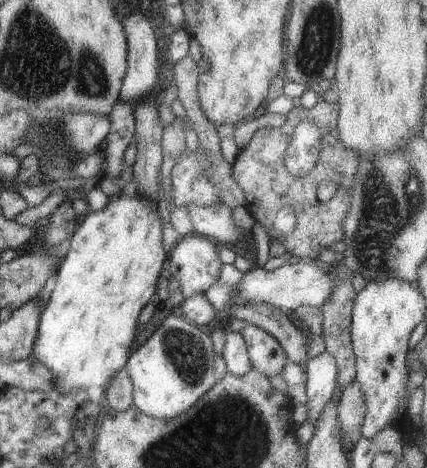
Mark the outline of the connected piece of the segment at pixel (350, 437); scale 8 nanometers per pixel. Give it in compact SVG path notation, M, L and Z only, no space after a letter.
M356 378L342 390L338 413L343 439L351 448L362 437L360 428L366 415L366 400Z

